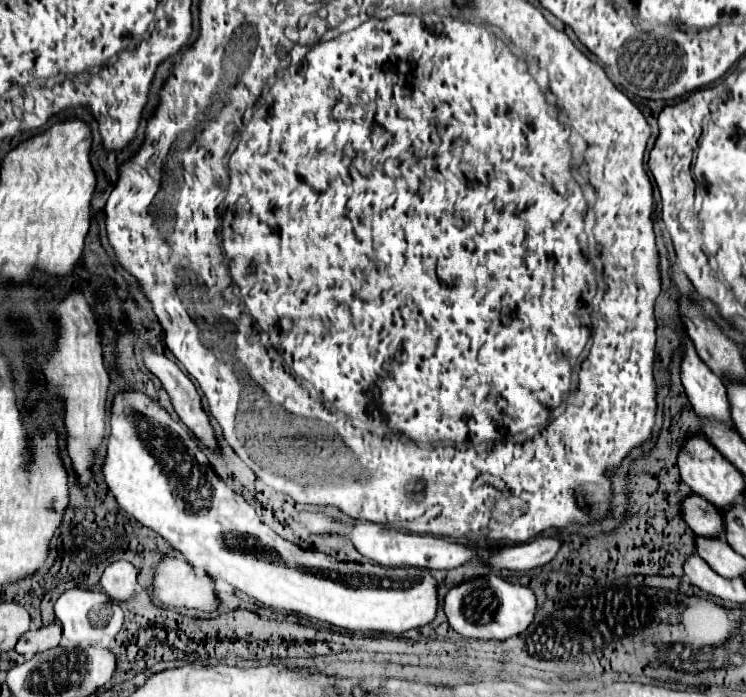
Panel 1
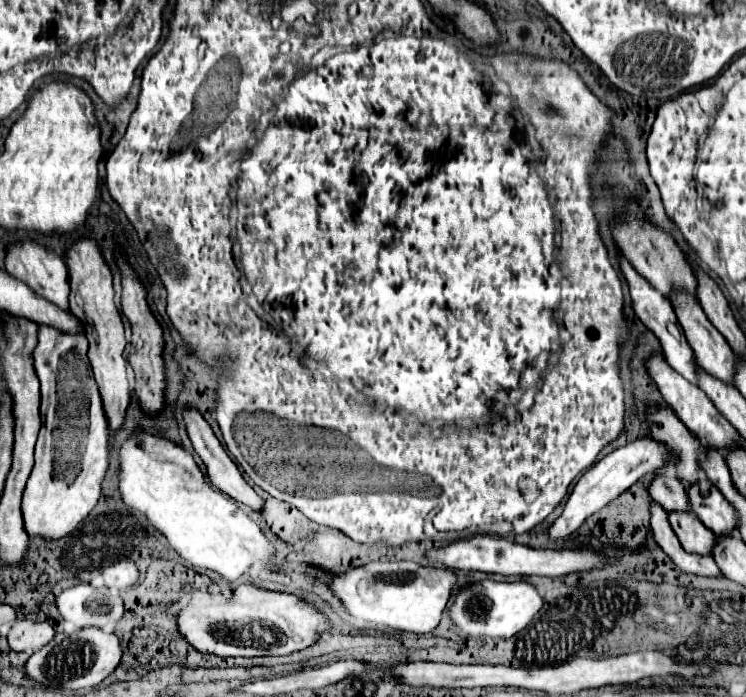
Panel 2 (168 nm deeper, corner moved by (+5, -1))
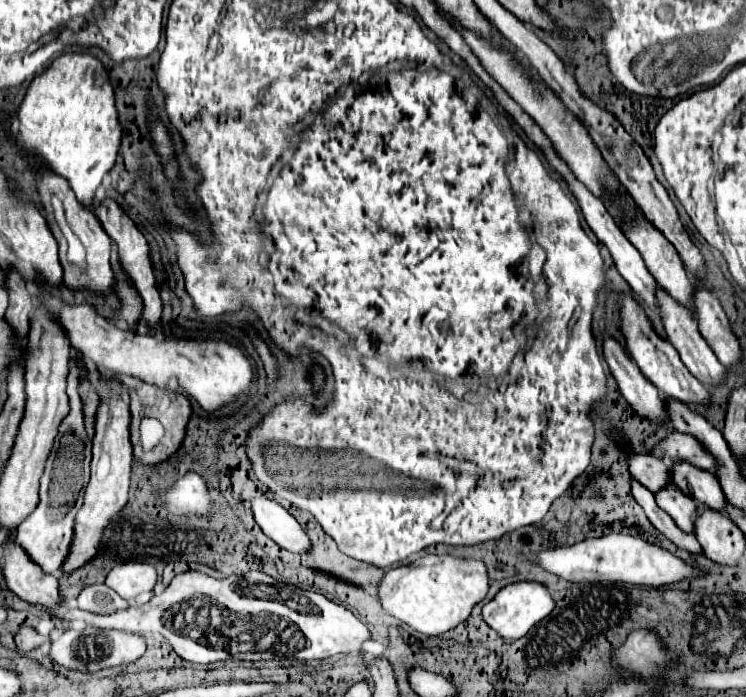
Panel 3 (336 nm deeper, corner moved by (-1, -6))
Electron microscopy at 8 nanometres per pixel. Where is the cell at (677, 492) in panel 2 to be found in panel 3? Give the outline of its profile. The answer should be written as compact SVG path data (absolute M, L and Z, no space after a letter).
M637 454L629 460L629 472L641 482L647 490L657 494L659 490L671 484L671 468L659 458L649 458L649 454Z

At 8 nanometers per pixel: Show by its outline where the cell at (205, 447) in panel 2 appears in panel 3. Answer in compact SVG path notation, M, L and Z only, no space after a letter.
M257 496L257 498L251 498L251 510L261 530L271 540L275 540L281 548L297 554L309 550L309 538L305 530L279 502L269 500L265 496Z

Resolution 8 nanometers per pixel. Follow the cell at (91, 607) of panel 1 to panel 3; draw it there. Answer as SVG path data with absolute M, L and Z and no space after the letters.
M93 584L83 588L77 598L79 608L93 614L113 614L117 610L125 610L129 604L117 592L109 590L105 584Z

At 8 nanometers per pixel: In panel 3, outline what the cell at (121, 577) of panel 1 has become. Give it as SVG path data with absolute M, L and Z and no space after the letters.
M143 562L121 564L113 568L105 580L105 584L125 600L133 600L141 592L151 592L155 582L157 582L155 568Z

